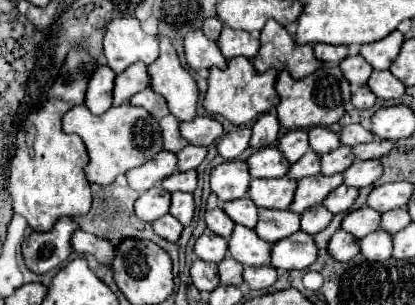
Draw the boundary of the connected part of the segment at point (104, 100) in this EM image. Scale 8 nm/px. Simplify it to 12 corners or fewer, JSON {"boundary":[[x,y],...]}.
{"boundary":[[108,65],[94,69],[86,107],[102,115],[112,107],[116,73]]}

